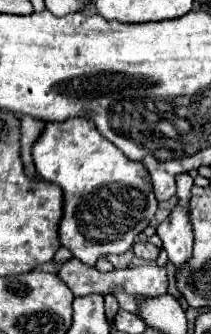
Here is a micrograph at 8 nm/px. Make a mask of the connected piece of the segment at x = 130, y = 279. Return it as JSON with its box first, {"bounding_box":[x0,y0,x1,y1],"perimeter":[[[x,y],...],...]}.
{"bounding_box":[58,258,168,312],"perimeter":[[[70,258],[68,262],[62,264],[60,272],[58,272],[60,280],[72,290],[74,296],[82,296],[82,294],[112,294],[122,310],[128,312],[138,312],[138,296],[160,296],[166,294],[168,288],[168,276],[166,276],[166,266],[156,266],[156,262],[148,262],[148,264],[140,264],[140,266],[132,266],[132,268],[122,268],[122,270],[112,270],[112,272],[98,272],[96,268],[86,268],[86,264],[80,264],[80,260]]]}

